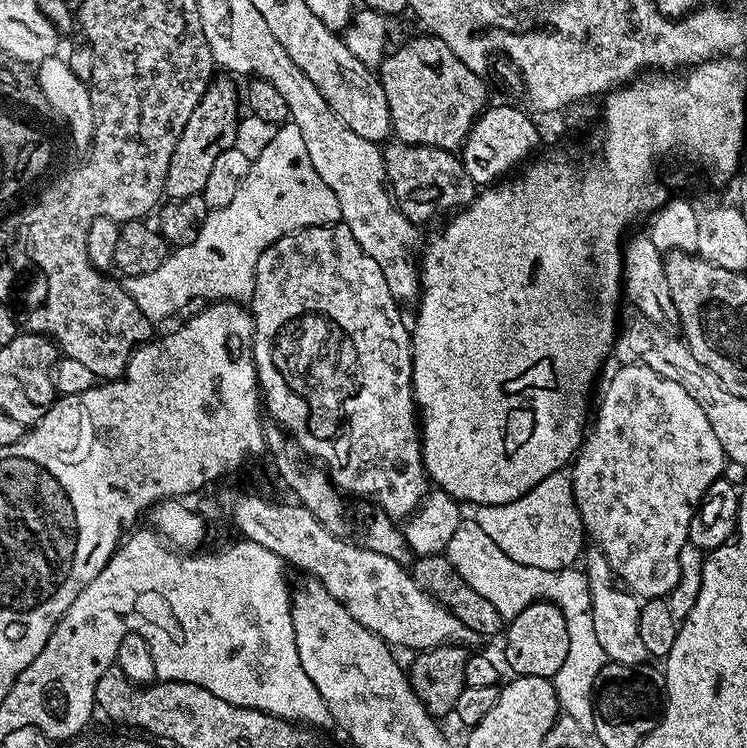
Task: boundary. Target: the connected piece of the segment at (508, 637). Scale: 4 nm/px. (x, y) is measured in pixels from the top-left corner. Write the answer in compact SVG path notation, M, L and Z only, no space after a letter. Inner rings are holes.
M539 600L537 604L526 606L518 615L507 621L503 633L504 660L516 676L533 676L534 678L553 678L558 674L566 659L569 649L569 635L566 619L556 604Z

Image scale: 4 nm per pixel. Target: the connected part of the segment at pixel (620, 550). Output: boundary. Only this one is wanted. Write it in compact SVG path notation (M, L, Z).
M620 364L617 369L604 388L604 397L600 400L596 421L593 424L591 421L574 457L574 463L571 465L572 493L584 523L584 531L590 537L591 543L602 550L606 562L612 568L613 577L637 597L664 598L674 590L678 582L678 554L682 554L682 546L688 543L690 518L694 518L696 508L709 486L725 475L726 457L722 450L722 442L718 442L714 434L714 426L710 426L710 418L706 418L706 410L702 410L699 402L690 398L690 394L686 394L686 390L682 390L678 382L670 382L670 378L662 378L662 374L650 370L650 366L645 364Z

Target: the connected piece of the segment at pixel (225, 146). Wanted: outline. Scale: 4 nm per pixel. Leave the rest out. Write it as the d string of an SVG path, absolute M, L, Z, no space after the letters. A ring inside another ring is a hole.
M217 75L208 83L206 94L202 94L198 106L194 106L190 122L186 122L182 138L178 138L178 146L174 146L170 170L166 170L164 190L172 200L201 195L218 154L234 147L242 115L242 96L240 92L236 93L235 82L231 75Z

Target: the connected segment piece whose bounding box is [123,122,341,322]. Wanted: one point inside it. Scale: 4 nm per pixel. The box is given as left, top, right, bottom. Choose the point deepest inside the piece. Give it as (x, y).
(281, 193)

